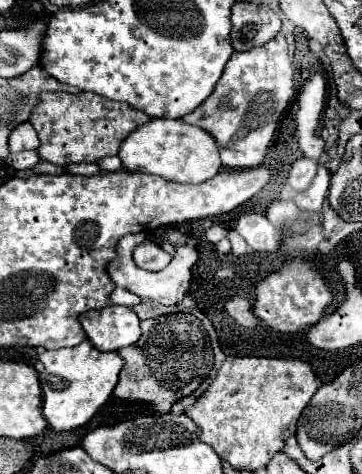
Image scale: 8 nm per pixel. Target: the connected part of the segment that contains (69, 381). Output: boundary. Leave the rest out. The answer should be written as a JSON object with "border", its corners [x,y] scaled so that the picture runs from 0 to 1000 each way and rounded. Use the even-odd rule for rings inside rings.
{"border":[[[240,715],[207,732],[119,741],[108,749],[108,762],[124,770],[124,787],[113,791],[119,880],[152,909],[196,909],[235,897],[307,838],[329,800],[329,783],[340,774],[329,745],[268,741]]]}

